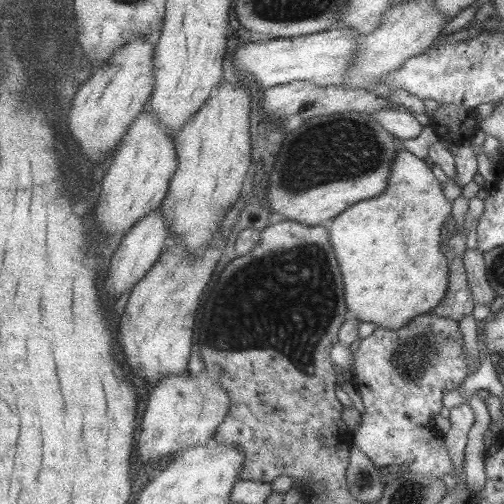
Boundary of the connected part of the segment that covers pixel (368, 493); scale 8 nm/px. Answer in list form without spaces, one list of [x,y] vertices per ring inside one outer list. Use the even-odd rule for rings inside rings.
[[[355,444],[351,445],[345,476],[346,487],[353,498],[364,503],[377,503],[384,489],[379,479],[382,474],[383,470],[369,462]]]

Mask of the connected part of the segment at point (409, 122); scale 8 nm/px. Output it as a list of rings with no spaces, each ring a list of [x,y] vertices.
[[[395,108],[377,110],[371,114],[371,117],[385,131],[403,140],[415,138],[424,127],[409,111]]]

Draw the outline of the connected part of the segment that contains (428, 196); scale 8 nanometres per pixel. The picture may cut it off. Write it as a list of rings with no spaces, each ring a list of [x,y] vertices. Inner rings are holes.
[[[399,150],[395,154],[395,158],[391,162],[391,173],[388,176],[387,185],[379,196],[363,200],[363,202],[355,202],[355,205],[349,206],[343,213],[331,220],[331,224],[327,226],[329,230],[329,240],[331,246],[335,250],[337,262],[339,262],[339,270],[343,276],[343,298],[346,305],[348,316],[359,322],[372,322],[376,327],[383,329],[397,329],[404,326],[408,321],[411,321],[415,316],[424,313],[429,313],[435,304],[443,298],[445,286],[447,286],[447,260],[441,254],[441,262],[439,262],[439,226],[443,221],[450,219],[452,203],[443,195],[442,184],[439,183],[433,176],[431,168],[427,166],[425,161],[417,158],[414,154],[405,150]]]

